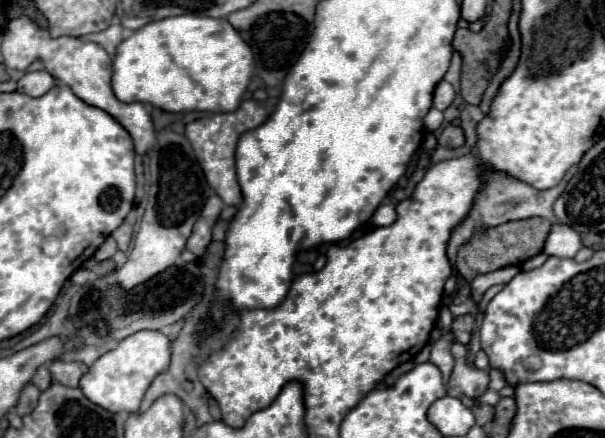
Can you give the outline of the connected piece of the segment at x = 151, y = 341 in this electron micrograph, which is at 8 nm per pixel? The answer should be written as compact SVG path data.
M142 331L134 333L120 341L120 345L108 353L104 353L100 359L96 359L88 371L80 379L82 393L94 401L98 407L110 411L110 413L136 413L140 407L140 401L152 383L152 379L166 371L170 363L170 341L166 335L158 331Z

